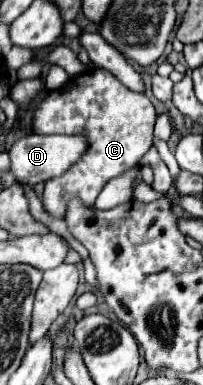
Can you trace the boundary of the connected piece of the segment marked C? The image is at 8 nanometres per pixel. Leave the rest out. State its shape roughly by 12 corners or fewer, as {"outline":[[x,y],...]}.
{"outline":[[108,70],[50,90],[36,134],[88,152],[44,186],[44,210],[94,206],[152,148],[156,110]]}

